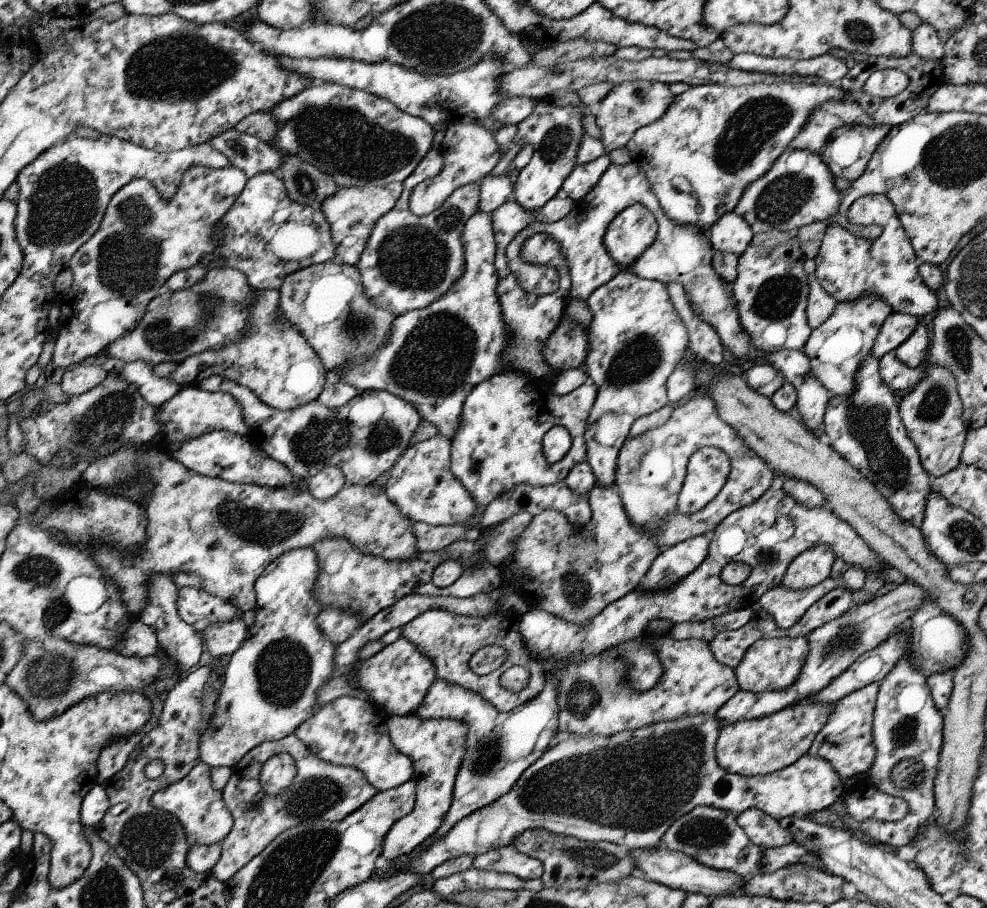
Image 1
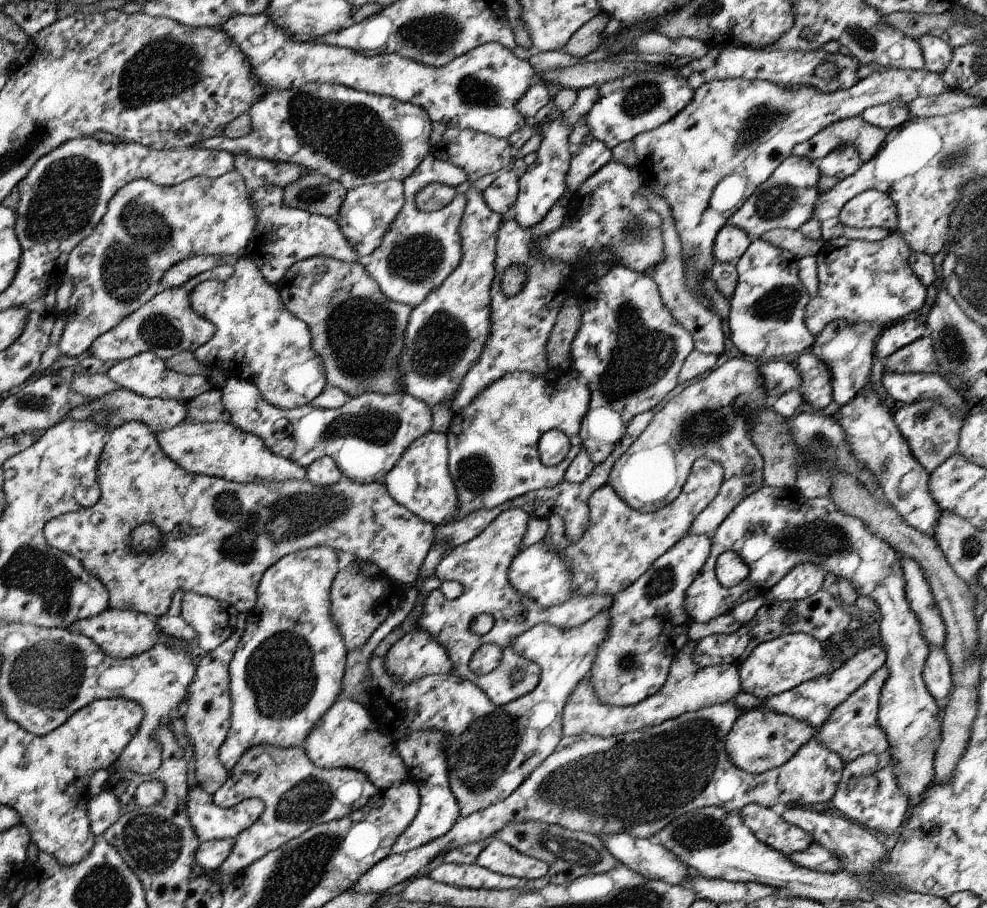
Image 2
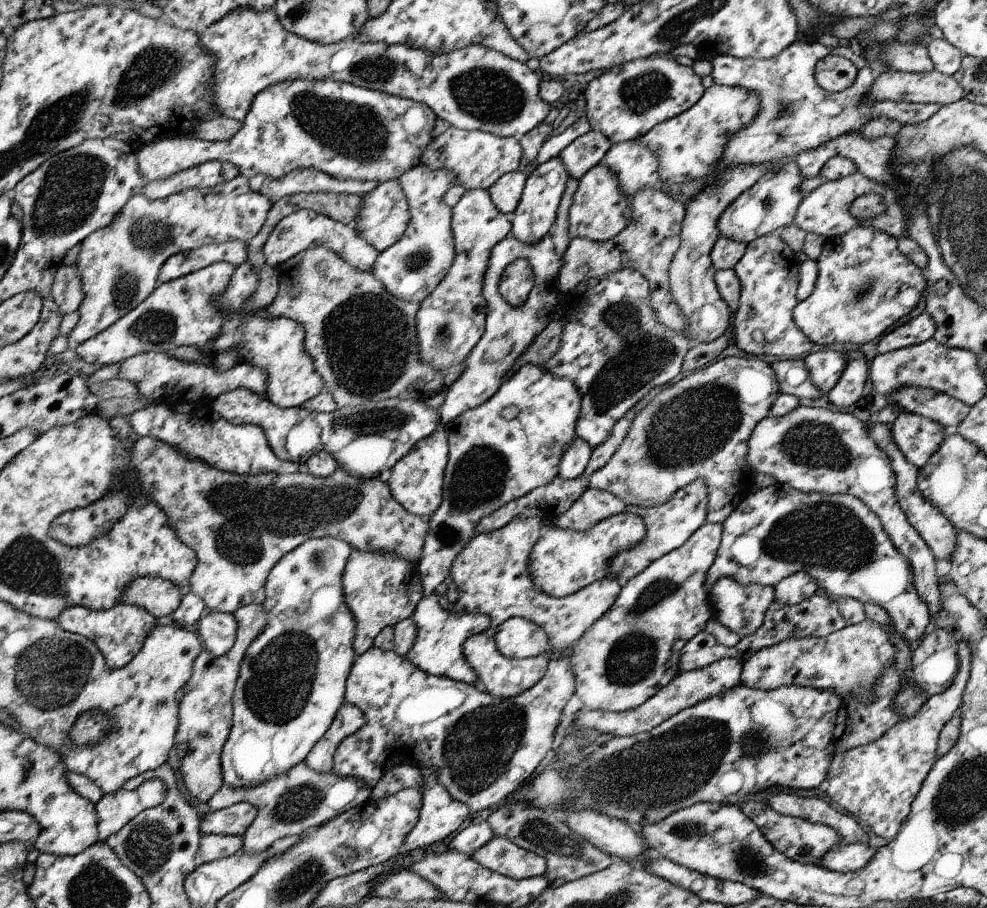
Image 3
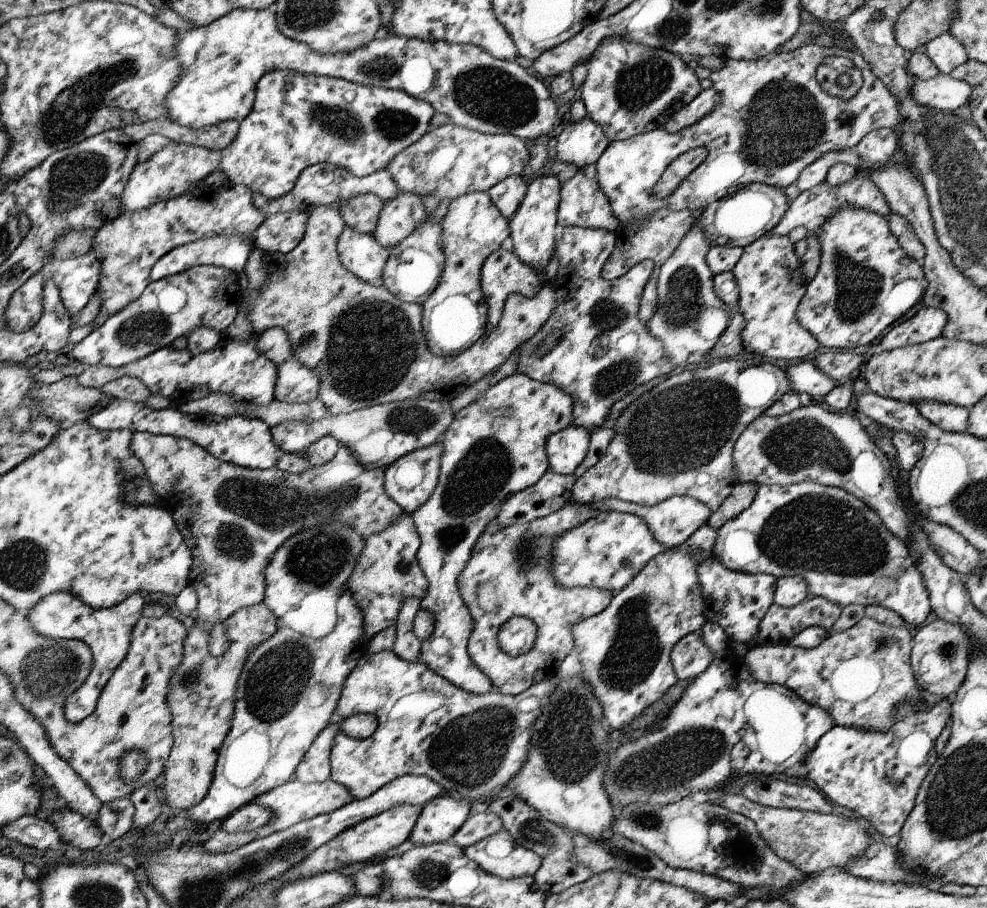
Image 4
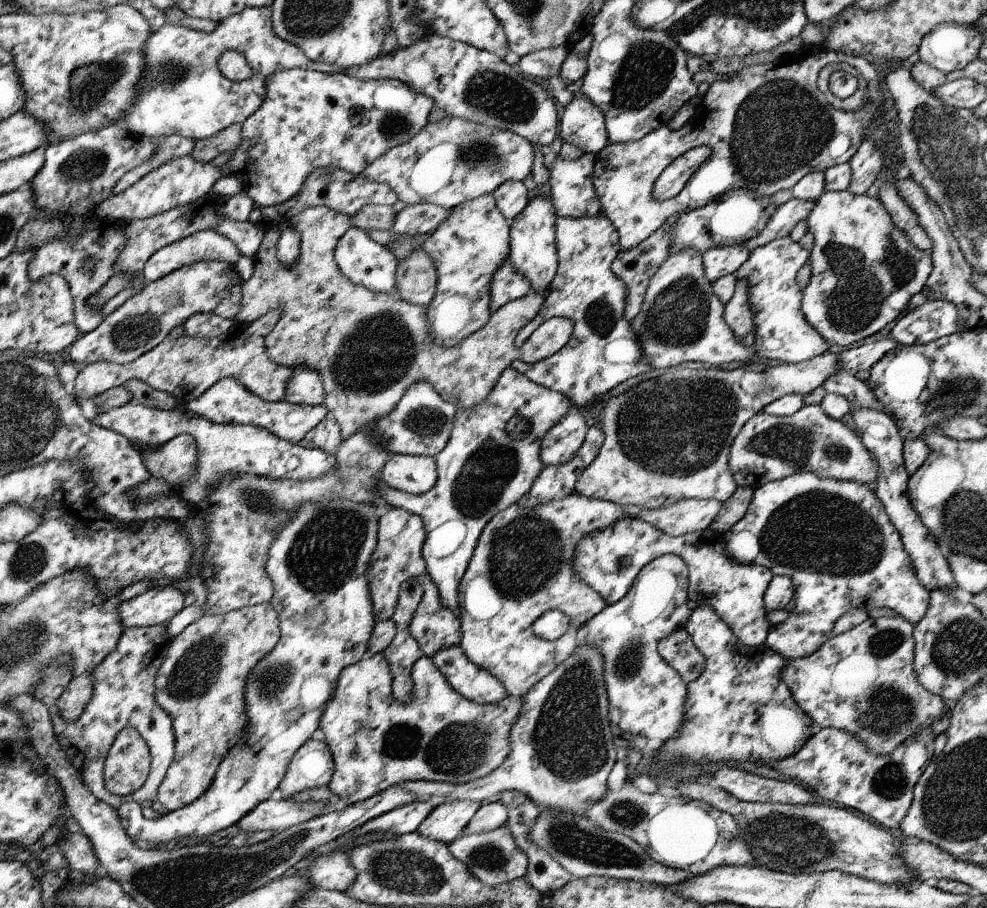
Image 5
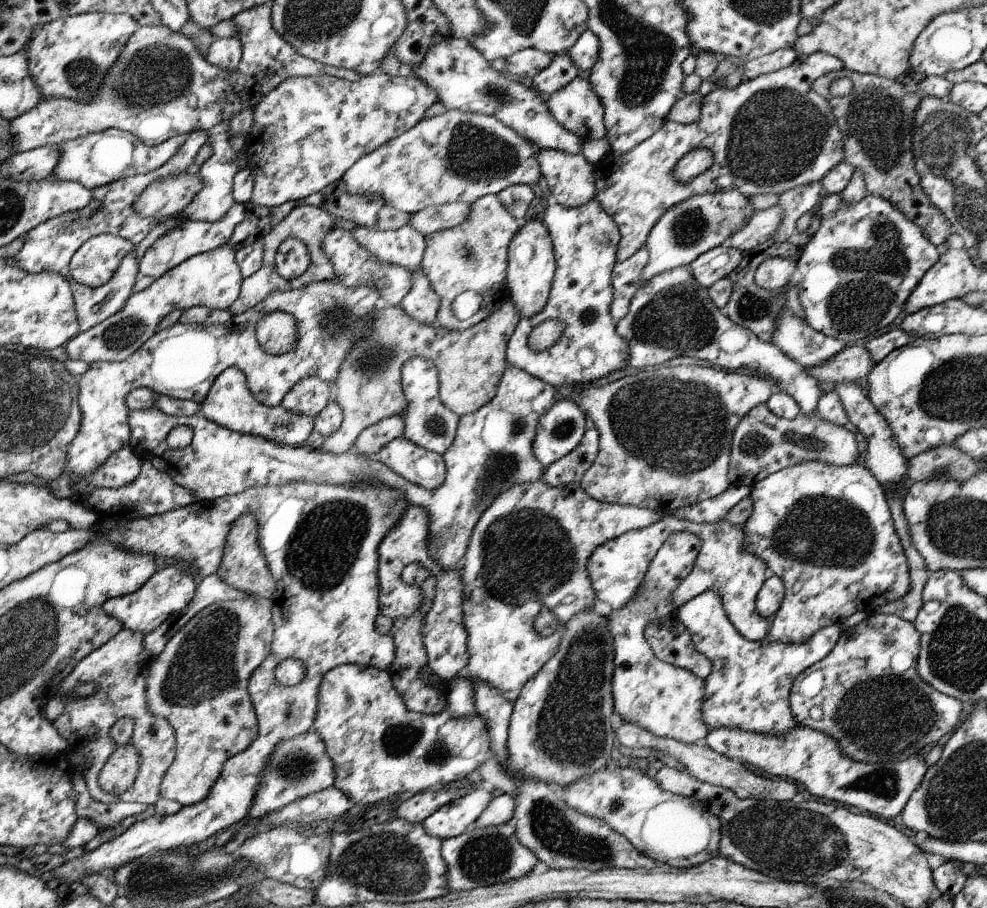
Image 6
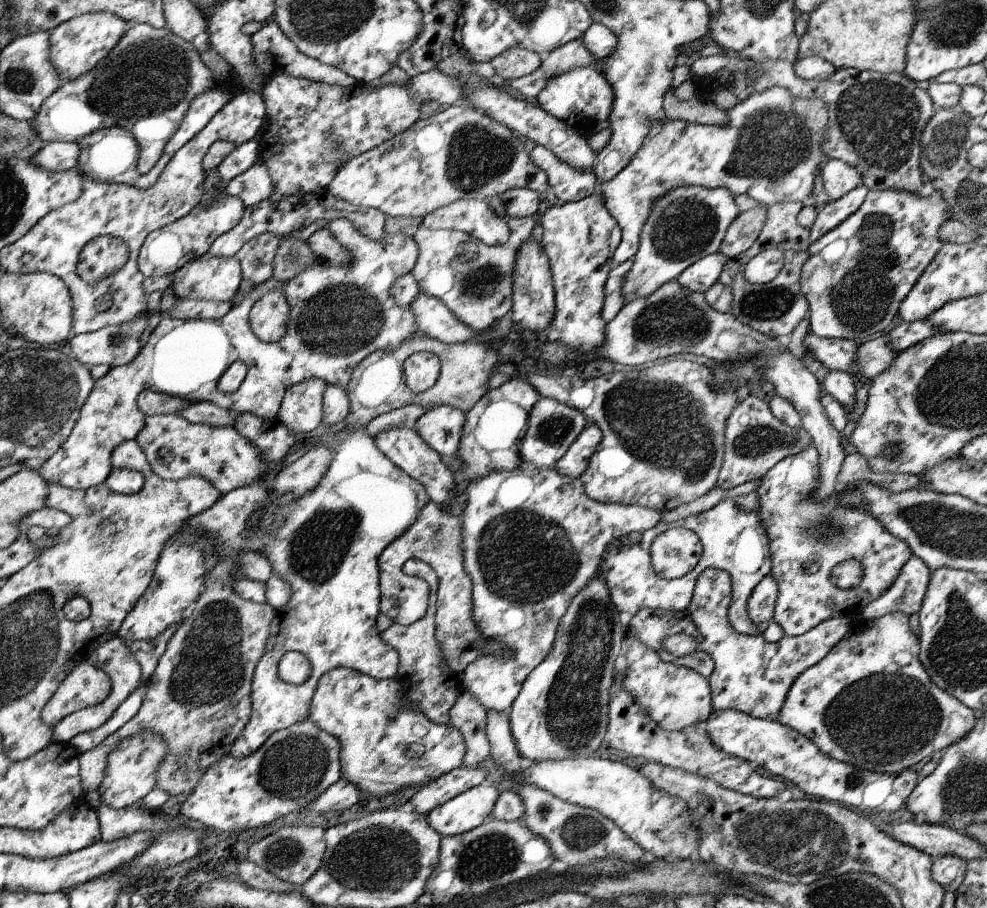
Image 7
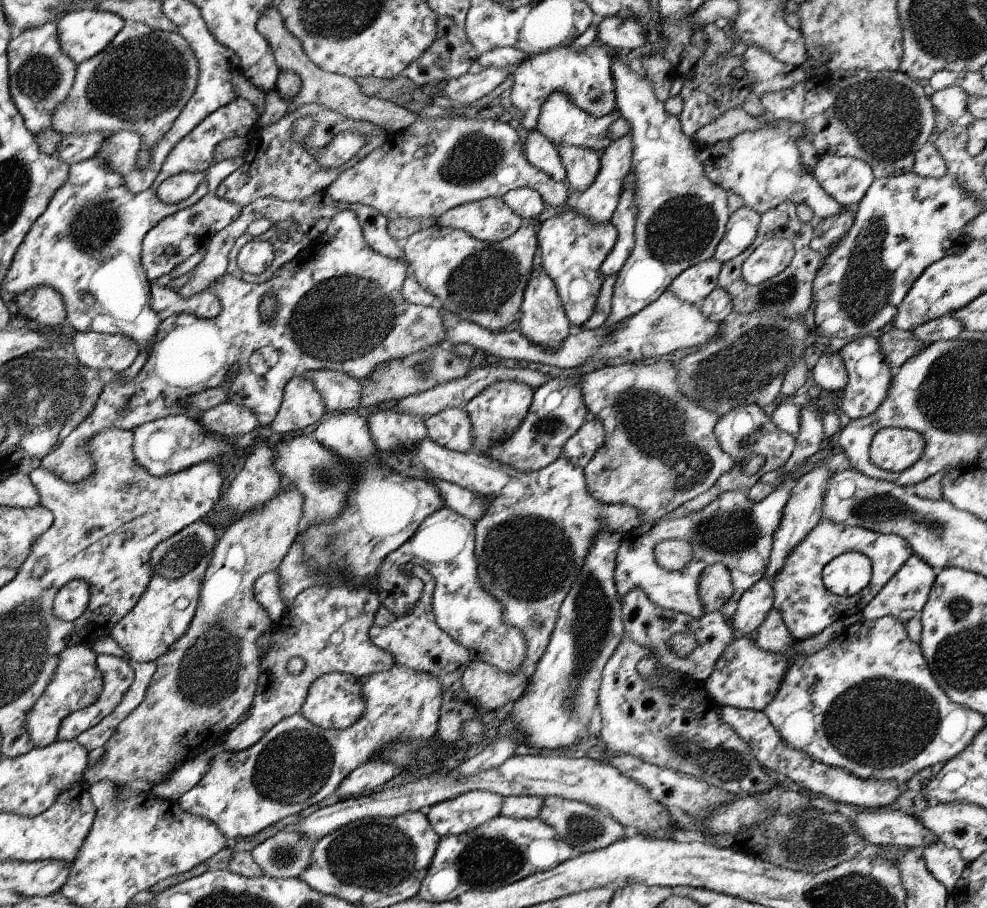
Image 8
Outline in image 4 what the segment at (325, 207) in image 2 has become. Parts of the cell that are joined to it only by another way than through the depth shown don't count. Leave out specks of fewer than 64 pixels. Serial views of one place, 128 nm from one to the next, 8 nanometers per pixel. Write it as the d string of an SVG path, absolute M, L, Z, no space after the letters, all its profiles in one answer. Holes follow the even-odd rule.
M368 193L352 197L343 205L332 207L339 210L350 228L372 234L382 205L383 200L378 195Z

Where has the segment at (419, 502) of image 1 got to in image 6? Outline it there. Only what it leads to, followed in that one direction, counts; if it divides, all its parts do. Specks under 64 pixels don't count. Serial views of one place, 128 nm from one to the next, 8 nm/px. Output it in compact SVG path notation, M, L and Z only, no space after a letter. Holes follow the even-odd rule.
M403 436L390 441L375 457L394 474L429 491L436 490L446 478L443 455L417 447Z

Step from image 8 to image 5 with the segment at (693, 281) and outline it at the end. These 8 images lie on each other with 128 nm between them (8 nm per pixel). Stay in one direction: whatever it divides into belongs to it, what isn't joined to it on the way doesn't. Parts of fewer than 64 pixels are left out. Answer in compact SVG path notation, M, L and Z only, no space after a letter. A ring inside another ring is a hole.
M744 245L714 247L702 252L706 278L713 283L723 276L736 273L748 257L749 250Z

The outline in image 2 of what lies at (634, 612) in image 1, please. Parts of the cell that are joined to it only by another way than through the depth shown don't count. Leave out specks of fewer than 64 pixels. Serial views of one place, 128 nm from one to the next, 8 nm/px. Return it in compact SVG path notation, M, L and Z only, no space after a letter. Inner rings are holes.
M766 485L760 487L755 493L740 502L710 537L712 548L708 560L685 592L683 605L686 614L692 621L707 623L717 616L732 612L751 595L765 596L766 592L781 578L784 578L784 575L788 574L793 566L805 562L813 562L823 566L827 572L838 575L840 579L850 579L859 596L866 595L874 599L880 608L880 635L881 642L887 652L885 665L889 674L880 691L877 717L881 730L885 732L891 759L895 763L893 776L899 789L909 798L905 826L913 808L922 802L923 794L934 782L933 762L937 749L936 744L941 738L942 712L939 707L940 703L930 694L923 677L925 662L931 652L931 647L923 640L923 636L920 634L920 621L917 620L916 614L910 610L910 605L906 600L904 573L901 558L897 552L885 540L874 536L867 529L867 526L864 526L861 519L841 513L832 499L828 497L808 498L800 493L796 486L786 489L776 489ZM726 551L738 554L750 569L750 574L746 580L729 589L718 582L715 571L717 558ZM610 609L601 610L586 622L563 629L550 623L540 623L523 632L510 644L518 655L530 659L541 668L538 686L532 692L517 698L507 705L496 706L473 682L460 678L456 674L446 673L419 678L413 683L398 683L386 672L383 657L372 656L369 662L371 704L366 707L379 726L379 729L393 738L407 737L407 734L419 730L443 730L447 736L447 765L449 783L456 797L460 817L484 810L490 805L508 798L521 782L541 763L548 758L560 744L563 737L562 717L565 702L576 685L588 676L597 655L601 642L609 637L611 629Z

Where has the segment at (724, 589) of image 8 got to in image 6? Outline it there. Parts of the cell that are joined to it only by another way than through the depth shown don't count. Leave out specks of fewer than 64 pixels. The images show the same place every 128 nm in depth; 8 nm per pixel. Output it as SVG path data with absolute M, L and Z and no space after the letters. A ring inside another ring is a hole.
M709 590L689 600L676 614L688 629L696 650L711 662L710 674L704 679L701 717L709 732L722 727L763 735L786 735L800 727L789 703L794 679L823 659L843 630L840 624L830 625L802 643L781 643L768 637L752 642L734 628L723 606L720 594Z

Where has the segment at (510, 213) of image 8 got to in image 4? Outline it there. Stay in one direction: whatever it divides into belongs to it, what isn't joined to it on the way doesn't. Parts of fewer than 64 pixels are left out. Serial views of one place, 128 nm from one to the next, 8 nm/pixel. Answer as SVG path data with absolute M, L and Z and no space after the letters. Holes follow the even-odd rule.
M398 190L394 198L383 202L372 235L375 236L378 244L386 248L391 248L399 242L402 242L409 234L412 234L412 231L424 219L425 210L421 198L414 193Z

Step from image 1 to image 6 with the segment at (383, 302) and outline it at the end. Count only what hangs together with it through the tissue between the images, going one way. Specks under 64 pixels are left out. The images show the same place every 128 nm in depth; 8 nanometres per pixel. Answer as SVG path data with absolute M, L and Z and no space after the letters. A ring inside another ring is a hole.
M418 266L411 273L412 286L401 302L402 308L414 320L425 325L435 325L435 318L439 309L439 296L434 292L423 268Z

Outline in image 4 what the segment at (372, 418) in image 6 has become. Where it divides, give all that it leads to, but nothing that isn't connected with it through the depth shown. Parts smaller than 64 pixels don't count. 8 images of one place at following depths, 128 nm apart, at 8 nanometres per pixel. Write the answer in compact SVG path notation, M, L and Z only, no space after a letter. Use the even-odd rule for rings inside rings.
M317 205L308 211L308 229L300 245L290 253L270 253L264 257L269 280L258 291L244 290L249 302L254 334L278 325L288 334L295 357L311 368L320 380L322 391L318 398L326 405L328 414L349 413L365 406L379 405L407 399L451 401L470 388L474 382L496 370L527 339L531 339L552 316L557 307L557 296L552 285L546 284L534 298L512 293L506 299L503 315L497 327L482 337L468 350L456 356L441 357L428 350L422 326L423 305L401 301L381 284L366 282L352 274L340 263L336 243L346 226L339 210L328 205Z

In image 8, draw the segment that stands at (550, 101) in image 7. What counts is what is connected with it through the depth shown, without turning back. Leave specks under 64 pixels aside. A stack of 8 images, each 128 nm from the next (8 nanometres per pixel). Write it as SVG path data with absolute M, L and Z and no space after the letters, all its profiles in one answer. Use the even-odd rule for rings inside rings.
M594 40L589 47L581 51L575 51L569 45L568 47L553 48L544 54L530 56L512 72L514 75L513 87L506 94L508 107L519 115L520 124L526 130L536 129L542 105L552 93L567 94L569 100L579 109L596 118L605 117L617 109L615 80L611 71L613 61L604 45L599 44L598 40ZM593 88L602 90L602 98L595 102L588 98L588 94Z

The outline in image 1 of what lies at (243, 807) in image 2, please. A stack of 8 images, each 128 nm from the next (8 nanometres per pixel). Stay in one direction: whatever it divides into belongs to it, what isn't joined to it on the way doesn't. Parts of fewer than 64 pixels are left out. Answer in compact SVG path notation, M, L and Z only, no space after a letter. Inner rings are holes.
M202 761L196 763L182 780L156 791L151 796L151 803L157 809L165 810L178 819L190 846L218 844L228 836L234 824L233 816L229 808L226 808L223 794L213 787L211 767Z

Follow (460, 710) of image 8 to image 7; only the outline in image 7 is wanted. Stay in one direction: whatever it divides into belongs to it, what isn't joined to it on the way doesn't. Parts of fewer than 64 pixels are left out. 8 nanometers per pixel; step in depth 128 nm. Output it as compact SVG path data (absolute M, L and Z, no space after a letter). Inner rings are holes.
M410 559L402 566L404 574L418 577L429 584L429 603L426 614L409 625L392 623L390 628L380 633L382 640L393 646L399 654L399 665L396 680L401 681L406 698L413 703L432 722L448 723L449 710L456 702L459 690L462 689L462 674L453 673L441 658L441 650L435 635L435 614L437 611L437 588L439 578L436 571L427 563L418 559Z

